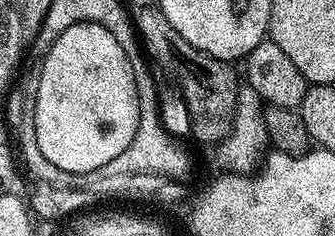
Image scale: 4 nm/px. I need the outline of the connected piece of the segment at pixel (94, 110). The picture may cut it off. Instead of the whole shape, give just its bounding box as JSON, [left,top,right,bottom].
[34,21,140,173]

